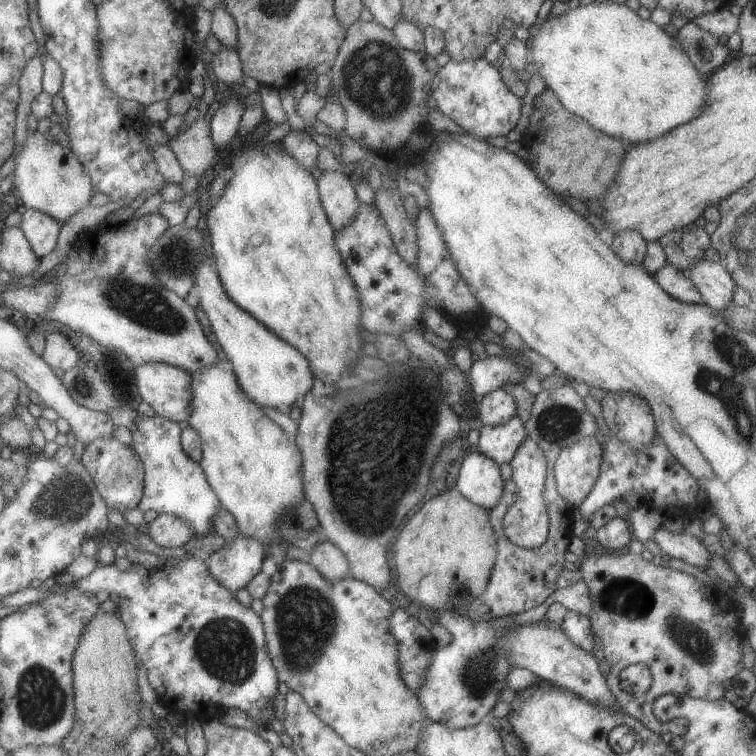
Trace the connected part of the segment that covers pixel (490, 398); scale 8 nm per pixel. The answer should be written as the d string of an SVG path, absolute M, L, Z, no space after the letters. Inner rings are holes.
M502 389L484 394L475 412L479 423L483 426L505 424L511 416L516 415L513 398Z

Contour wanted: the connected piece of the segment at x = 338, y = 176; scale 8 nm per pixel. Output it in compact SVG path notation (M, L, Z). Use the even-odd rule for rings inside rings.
M325 170L320 172L316 186L320 203L334 230L347 226L357 214L358 200L346 172Z

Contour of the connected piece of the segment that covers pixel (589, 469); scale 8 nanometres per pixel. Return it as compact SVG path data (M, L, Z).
M592 436L559 452L554 462L554 480L559 496L571 508L591 492L601 466L602 448Z

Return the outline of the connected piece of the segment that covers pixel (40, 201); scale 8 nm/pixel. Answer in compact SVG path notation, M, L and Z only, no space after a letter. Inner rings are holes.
M33 130L27 131L21 150L14 152L11 157L15 162L11 198L19 208L39 210L61 225L81 208L89 205L94 193L92 182L70 148L63 148L57 141L53 142L50 137L44 137Z

